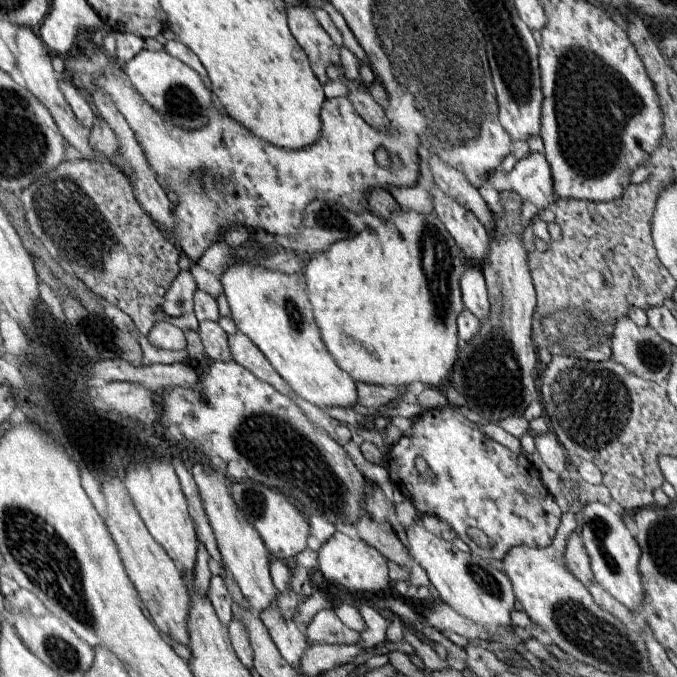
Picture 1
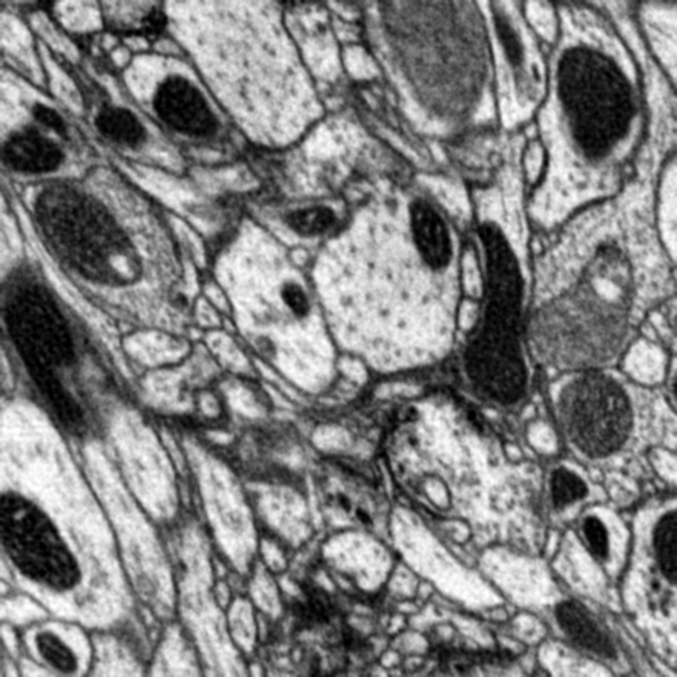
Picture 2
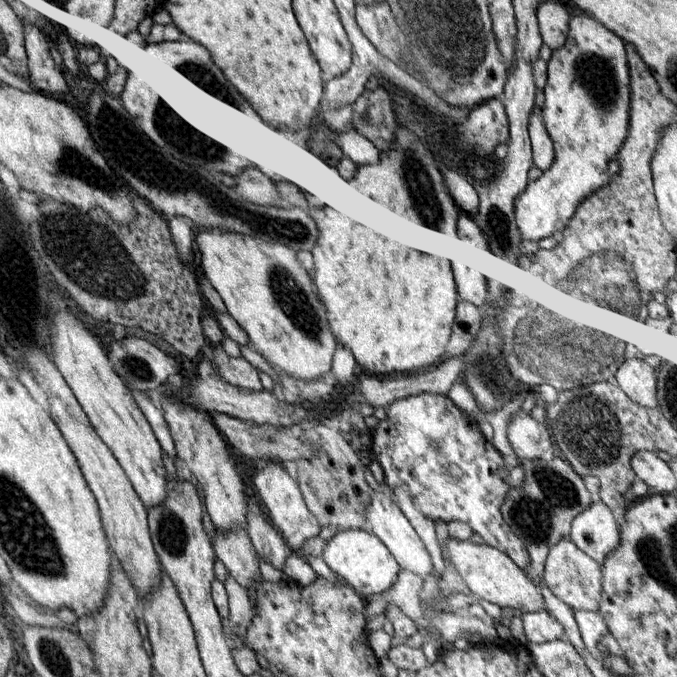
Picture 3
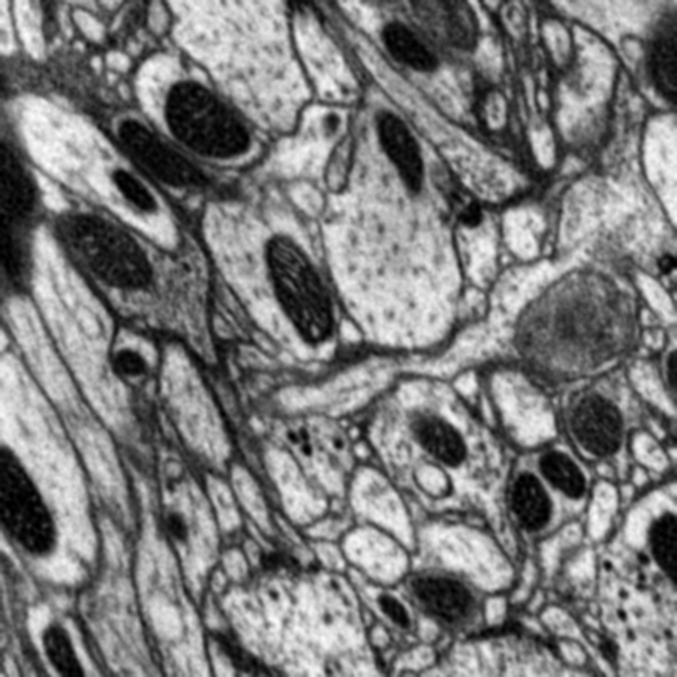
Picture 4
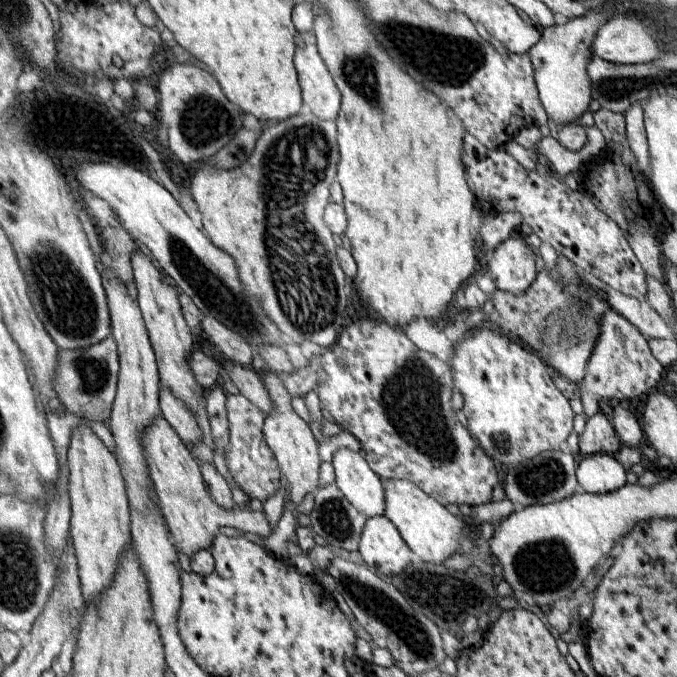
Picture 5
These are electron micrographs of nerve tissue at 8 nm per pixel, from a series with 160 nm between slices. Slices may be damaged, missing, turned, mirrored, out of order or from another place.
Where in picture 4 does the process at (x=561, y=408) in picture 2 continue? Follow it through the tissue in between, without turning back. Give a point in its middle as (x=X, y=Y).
(x=599, y=420)

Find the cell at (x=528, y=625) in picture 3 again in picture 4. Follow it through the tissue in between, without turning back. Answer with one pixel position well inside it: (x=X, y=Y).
(x=561, y=624)

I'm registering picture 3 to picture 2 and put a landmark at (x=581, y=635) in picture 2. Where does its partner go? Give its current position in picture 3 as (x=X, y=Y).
(x=577, y=643)

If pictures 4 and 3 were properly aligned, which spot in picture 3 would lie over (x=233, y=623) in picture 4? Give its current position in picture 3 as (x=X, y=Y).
(x=230, y=629)

